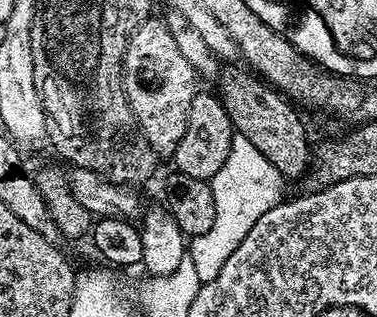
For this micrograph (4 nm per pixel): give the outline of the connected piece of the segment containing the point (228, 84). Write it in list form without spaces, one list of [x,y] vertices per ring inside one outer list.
[[[227,67],[220,72],[217,84],[234,132],[249,139],[249,143],[253,143],[253,147],[257,147],[257,151],[261,151],[261,155],[265,155],[265,159],[277,167],[284,179],[302,178],[313,160],[313,145],[312,142],[307,142],[307,129],[303,126],[298,111],[290,105],[292,102],[282,92],[271,88],[246,68],[231,68],[235,67]]]

